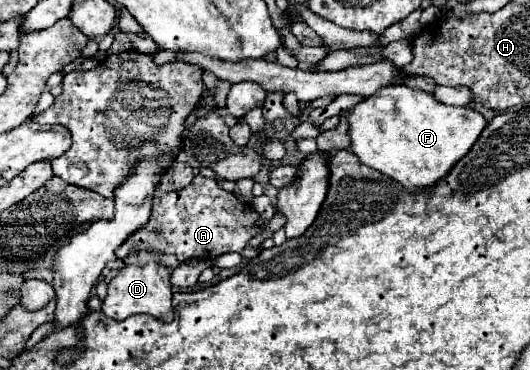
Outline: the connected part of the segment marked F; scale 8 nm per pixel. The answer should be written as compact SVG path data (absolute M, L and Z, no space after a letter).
M387 86L359 102L349 112L351 148L357 158L397 180L407 192L427 192L469 152L487 120L471 108L457 108L435 102L421 90Z

